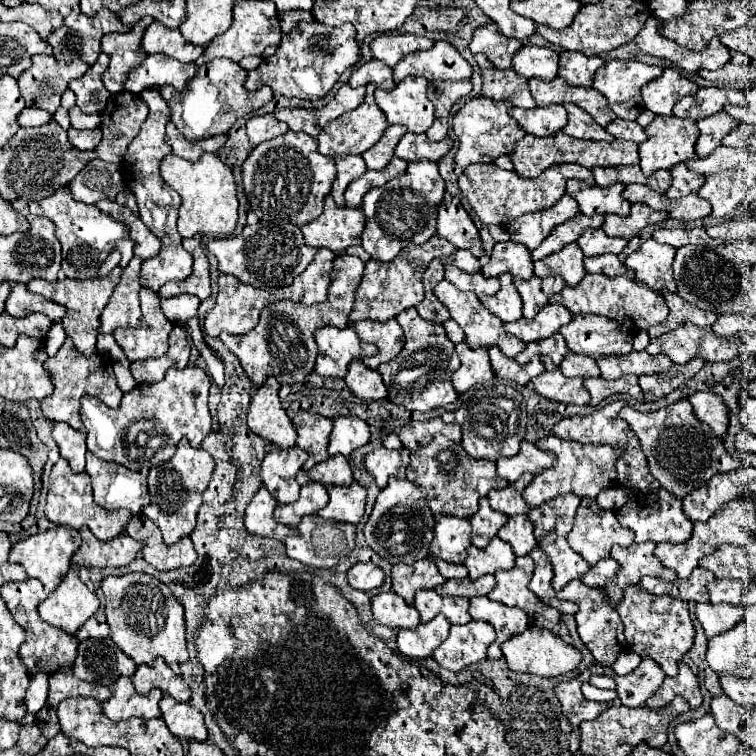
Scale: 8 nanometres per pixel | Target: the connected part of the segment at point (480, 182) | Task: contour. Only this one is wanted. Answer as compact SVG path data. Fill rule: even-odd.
M471 164L459 176L459 190L469 200L469 206L485 226L489 224L505 226L509 220L519 218L527 212L539 212L551 208L565 194L565 184L569 178L577 178L587 184L595 182L591 170L579 164L555 164L543 170L543 174L539 174L537 178L523 178L513 170L501 170L495 164Z

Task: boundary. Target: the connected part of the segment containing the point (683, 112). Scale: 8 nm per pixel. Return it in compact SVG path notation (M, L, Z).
M699 88L697 94L683 96L675 108L673 114L679 118L691 118L691 120L703 120L719 110L723 110L725 104L745 106L746 98L744 91L735 88Z

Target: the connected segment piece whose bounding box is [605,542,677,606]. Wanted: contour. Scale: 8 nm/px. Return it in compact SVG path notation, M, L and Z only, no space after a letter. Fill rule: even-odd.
M645 542L645 544L631 544L627 548L623 546L613 546L611 548L611 558L615 558L619 564L621 564L621 572L617 574L615 582L613 582L613 588L611 590L611 584L605 586L605 594L609 596L611 604L615 606L621 598L621 588L625 586L631 586L631 584L637 584L641 576L649 574L649 576L655 576L655 578L661 578L661 580L669 580L673 582L677 578L677 574L673 570L667 570L659 558L655 558L655 542Z

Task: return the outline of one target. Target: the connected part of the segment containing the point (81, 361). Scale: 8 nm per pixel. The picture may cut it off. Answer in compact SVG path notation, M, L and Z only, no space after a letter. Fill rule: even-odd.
M71 338L65 340L65 344L59 348L59 352L49 358L45 362L45 368L53 374L53 394L41 400L41 410L45 414L45 418L53 420L53 422L67 422L69 426L77 428L77 412L79 412L79 400L83 394L91 394L97 396L99 400L103 400L107 406L117 408L121 402L123 392L119 390L117 382L115 382L115 374L113 374L113 366L107 358L93 354L89 358L85 358L75 344L71 342Z

